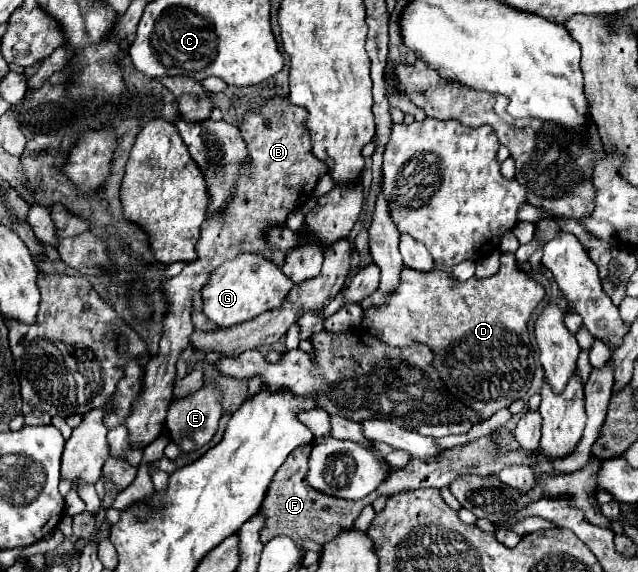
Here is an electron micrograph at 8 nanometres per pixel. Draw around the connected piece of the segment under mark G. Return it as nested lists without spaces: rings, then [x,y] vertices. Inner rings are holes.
[[[241,254],[229,262],[223,262],[219,268],[211,272],[209,282],[201,290],[203,312],[219,328],[229,328],[281,306],[291,288],[293,282],[285,278],[279,266],[275,266],[273,262],[269,262],[259,254]]]

